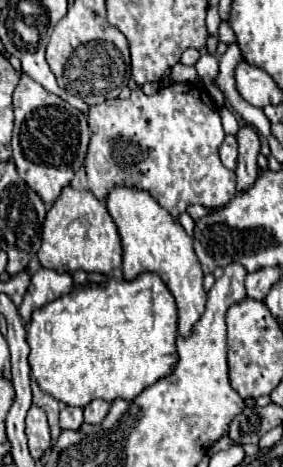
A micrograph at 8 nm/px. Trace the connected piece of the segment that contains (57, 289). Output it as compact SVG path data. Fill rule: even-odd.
M37 269L31 275L31 285L23 297L23 303L19 307L19 315L23 319L23 323L27 325L31 321L31 313L33 309L41 309L41 305L49 303L49 301L57 301L57 297L63 297L65 293L69 293L69 289L73 289L73 281L69 273L57 273L51 269Z

